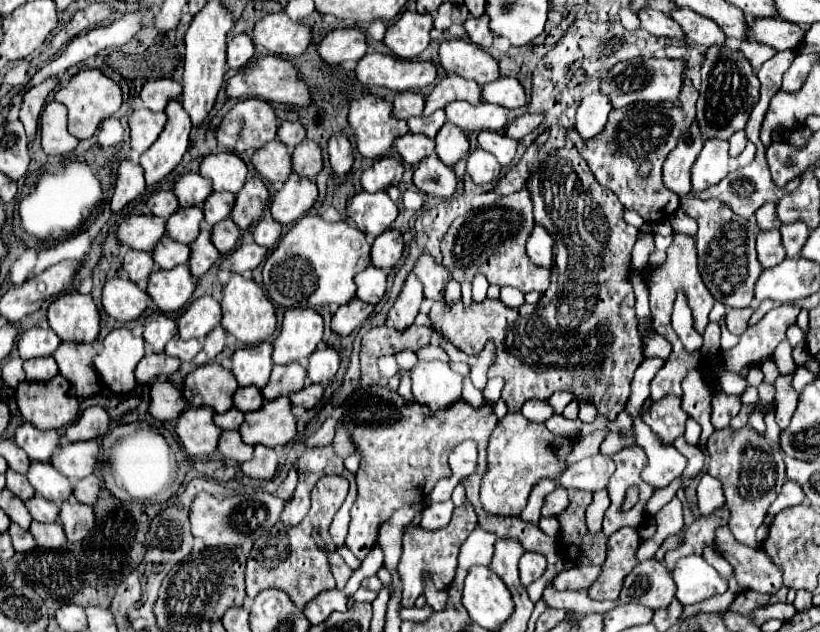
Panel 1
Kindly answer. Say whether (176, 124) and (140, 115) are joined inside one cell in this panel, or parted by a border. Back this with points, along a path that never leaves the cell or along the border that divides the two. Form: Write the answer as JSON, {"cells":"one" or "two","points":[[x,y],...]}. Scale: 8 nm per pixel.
{"cells":"two","points":[[137,157],[141,156],[155,144],[155,141],[159,140],[159,135],[167,124],[168,117],[165,112]]}

